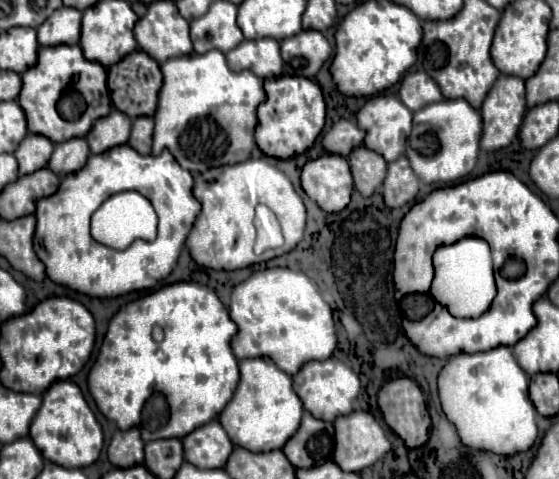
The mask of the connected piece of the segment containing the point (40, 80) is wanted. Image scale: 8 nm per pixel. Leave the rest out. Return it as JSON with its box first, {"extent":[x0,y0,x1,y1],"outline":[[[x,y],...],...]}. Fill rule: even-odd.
{"extent":[18,45,110,143],"outline":[[[80,45],[42,47],[38,51],[38,63],[22,75],[22,91],[20,91],[18,103],[26,113],[28,129],[32,133],[44,135],[54,143],[68,141],[72,137],[84,137],[92,127],[92,123],[110,111],[106,69],[96,61],[88,61],[80,53]],[[66,87],[76,89],[84,95],[86,109],[84,109],[84,115],[80,115],[78,119],[66,119],[60,115],[58,93],[62,93]]]}

